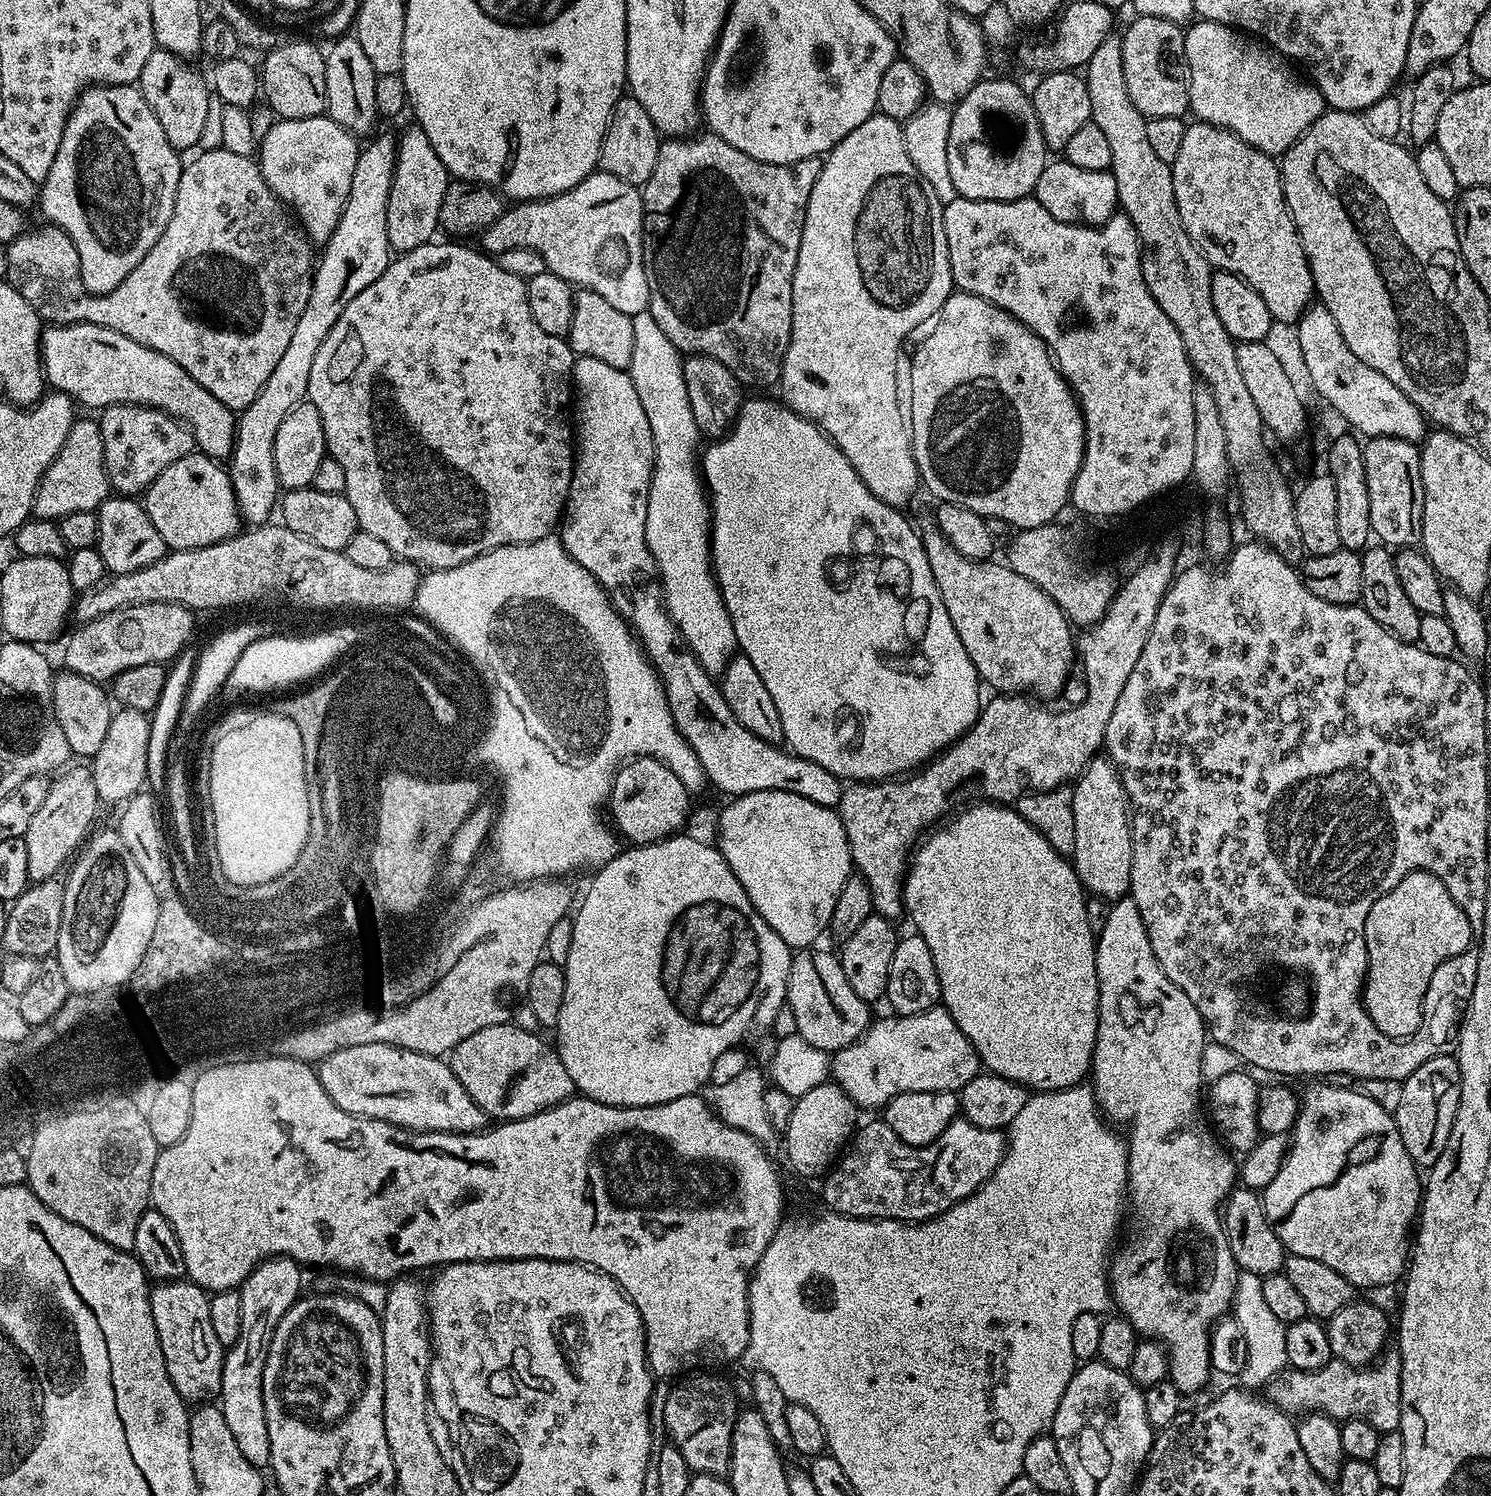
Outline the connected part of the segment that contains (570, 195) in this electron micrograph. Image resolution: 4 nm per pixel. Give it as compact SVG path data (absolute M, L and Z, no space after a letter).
M597 170L578 182L578 186L557 196L513 203L505 207L504 213L483 232L479 240L479 247L488 254L515 248L528 248L538 253L547 271L558 274L558 278L573 286L602 294L602 298L606 298L610 306L622 310L622 314L633 317L648 311L650 286L644 269L644 198L637 185L622 182L622 178L614 178L614 174Z

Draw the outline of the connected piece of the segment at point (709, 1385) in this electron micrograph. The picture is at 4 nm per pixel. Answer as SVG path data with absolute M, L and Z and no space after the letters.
M688 1374L671 1385L663 1431L682 1458L686 1458L686 1466L693 1473L727 1477L738 1407L731 1390L718 1377L708 1375L712 1374Z

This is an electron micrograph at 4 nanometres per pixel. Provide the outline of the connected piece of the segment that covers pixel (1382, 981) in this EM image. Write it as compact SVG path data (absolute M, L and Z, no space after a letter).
M1411 872L1366 914L1364 927L1368 974L1362 999L1374 1026L1382 1034L1403 1038L1414 1034L1424 1017L1424 995L1434 970L1474 944L1474 933L1466 914L1450 898L1450 890L1434 874Z

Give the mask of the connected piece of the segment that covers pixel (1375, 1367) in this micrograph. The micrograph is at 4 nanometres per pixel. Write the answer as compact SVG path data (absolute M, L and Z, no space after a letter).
M1388 1350L1371 1366L1347 1364L1344 1360L1334 1358L1318 1370L1298 1370L1289 1367L1268 1381L1266 1396L1275 1408L1281 1408L1289 1414L1323 1412L1325 1416L1337 1422L1362 1418L1383 1434L1395 1432L1400 1427L1401 1390L1400 1353Z

